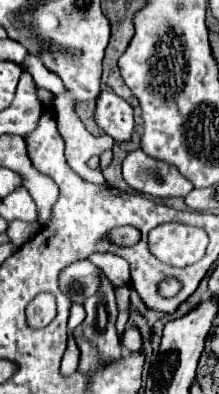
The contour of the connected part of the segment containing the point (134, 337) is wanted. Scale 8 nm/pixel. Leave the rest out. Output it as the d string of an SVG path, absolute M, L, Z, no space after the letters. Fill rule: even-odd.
M130 325L130 327L124 331L124 335L122 335L122 343L124 343L128 349L140 349L140 345L142 345L140 329L134 327L134 325ZM130 345L132 345L132 347L130 347Z

